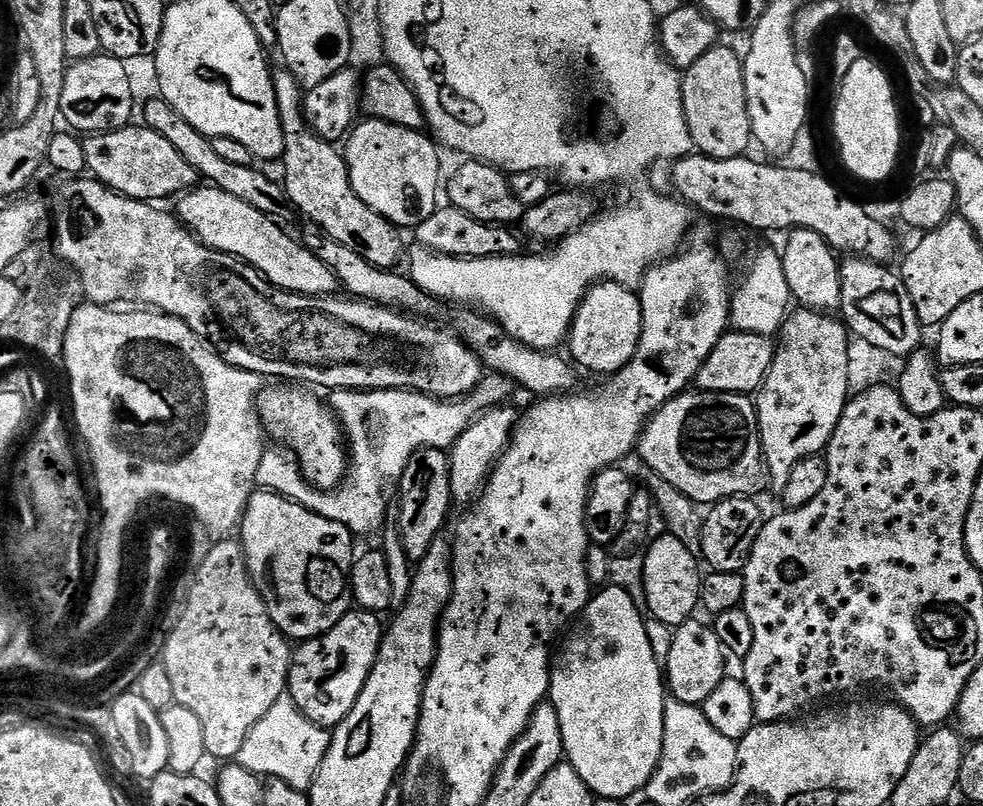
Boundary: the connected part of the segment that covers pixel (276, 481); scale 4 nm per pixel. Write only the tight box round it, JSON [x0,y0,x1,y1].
[257,374,508,537]

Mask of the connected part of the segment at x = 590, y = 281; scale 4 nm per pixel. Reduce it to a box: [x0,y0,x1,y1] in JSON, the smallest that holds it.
[410,195,694,350]

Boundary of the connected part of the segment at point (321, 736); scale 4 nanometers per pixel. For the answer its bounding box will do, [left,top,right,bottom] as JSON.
[235,694,332,789]

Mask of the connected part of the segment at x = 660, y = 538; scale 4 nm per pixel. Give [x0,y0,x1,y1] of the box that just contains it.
[645,534,702,626]

